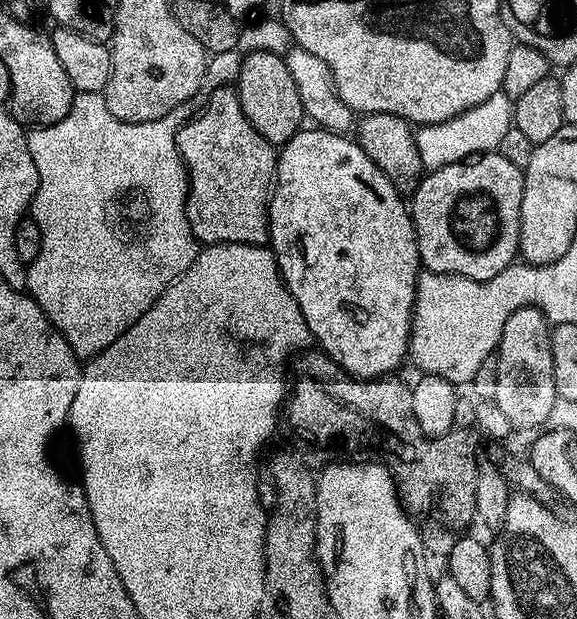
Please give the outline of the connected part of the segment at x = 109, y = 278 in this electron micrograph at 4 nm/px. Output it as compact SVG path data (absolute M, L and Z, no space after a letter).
M276 16L266 18L250 26L245 25L240 31L239 44L236 48L211 55L204 68L202 84L199 86L198 91L194 92L189 100L178 104L178 108L166 112L166 116L162 116L158 120L150 120L149 122L118 120L118 116L114 116L110 112L110 108L106 108L106 100L103 93L77 93L70 104L70 112L66 112L66 116L62 116L62 120L58 120L49 126L38 126L27 131L30 156L34 160L34 168L38 168L38 180L40 181L36 189L36 195L32 197L30 216L38 224L38 228L42 232L42 248L33 262L27 263L28 284L26 290L27 293L31 294L32 299L40 305L42 312L46 312L46 316L54 324L54 328L60 331L60 335L66 340L66 344L70 344L70 348L74 351L77 358L87 360L96 354L101 354L110 344L114 344L114 340L118 340L118 336L122 336L122 332L126 332L131 328L156 303L157 298L162 296L164 289L174 280L178 280L178 276L185 274L190 268L190 264L196 259L198 243L194 232L190 228L190 220L186 216L188 169L184 167L184 161L178 152L178 144L176 143L176 137L180 129L191 118L196 117L197 114L204 110L204 106L209 103L210 96L218 88L235 83L244 54L252 53L255 50L268 50L283 56L288 53L293 44L292 34L286 28L284 21Z

